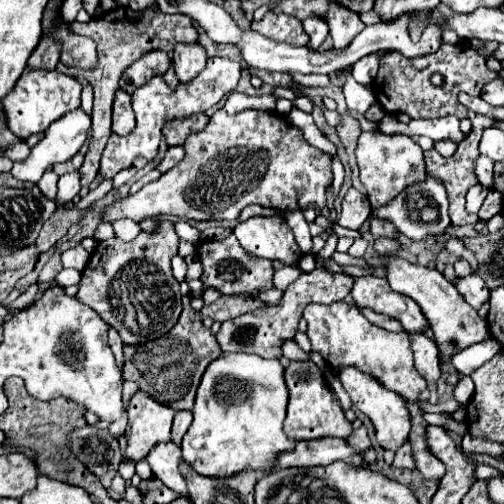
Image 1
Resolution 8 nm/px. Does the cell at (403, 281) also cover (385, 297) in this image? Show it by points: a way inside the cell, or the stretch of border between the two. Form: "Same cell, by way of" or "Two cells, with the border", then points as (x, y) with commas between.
Two cells, with the border (385, 278), (391, 290), (408, 296), (408, 299), (415, 300), (420, 306), (420, 311), (423, 311), (424, 317), (428, 320), (429, 326)

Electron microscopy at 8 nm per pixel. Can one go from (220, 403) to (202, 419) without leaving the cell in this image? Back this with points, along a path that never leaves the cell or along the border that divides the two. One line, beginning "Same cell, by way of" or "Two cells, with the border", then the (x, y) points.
Same cell, by way of (213, 414)

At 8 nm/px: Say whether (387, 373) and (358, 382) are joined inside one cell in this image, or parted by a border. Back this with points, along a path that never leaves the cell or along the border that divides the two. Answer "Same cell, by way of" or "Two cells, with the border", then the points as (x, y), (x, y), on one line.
Two cells, with the border (338, 375), (341, 370), (353, 367), (367, 373), (367, 376), (375, 377), (387, 390), (403, 397), (409, 409), (411, 423)

